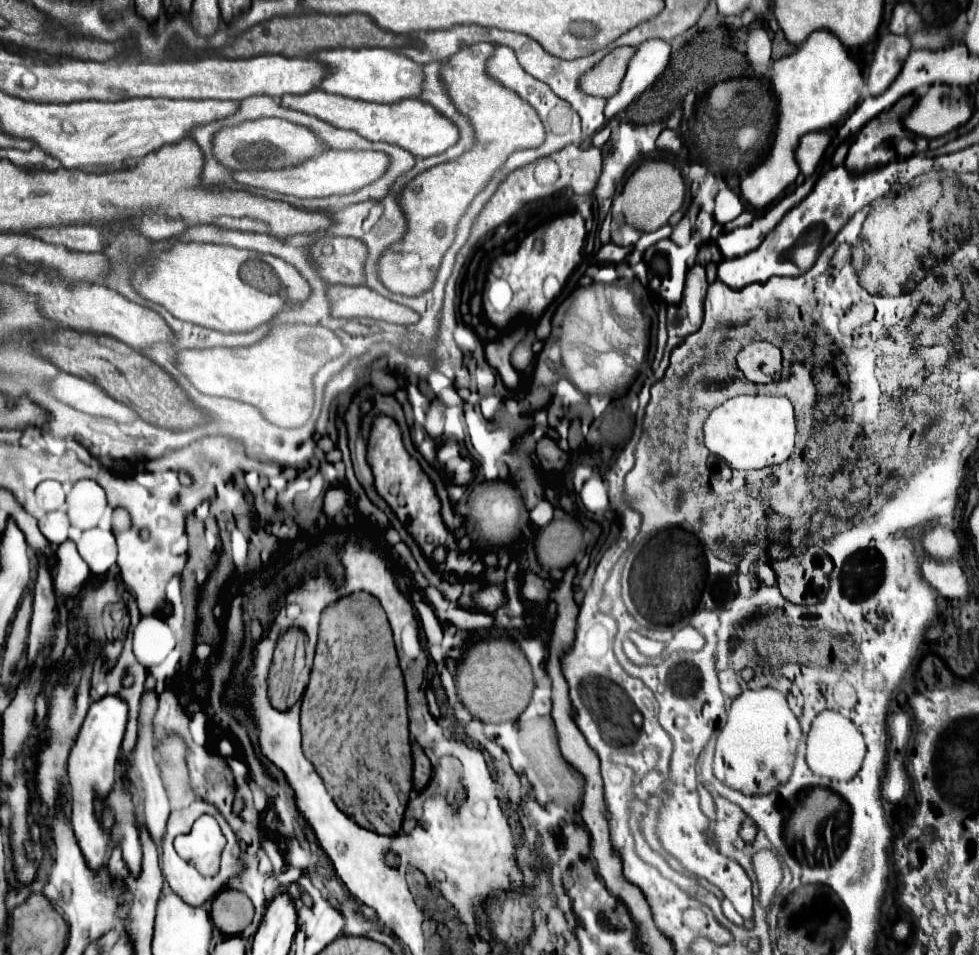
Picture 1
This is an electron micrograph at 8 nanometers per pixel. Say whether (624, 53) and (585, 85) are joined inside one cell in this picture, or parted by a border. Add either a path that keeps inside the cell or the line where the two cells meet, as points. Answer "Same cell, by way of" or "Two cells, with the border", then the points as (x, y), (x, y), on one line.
Same cell, by way of (610, 75)

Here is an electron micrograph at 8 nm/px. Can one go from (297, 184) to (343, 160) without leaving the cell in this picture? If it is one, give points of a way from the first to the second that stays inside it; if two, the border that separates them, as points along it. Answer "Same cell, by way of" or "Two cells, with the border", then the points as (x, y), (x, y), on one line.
Same cell, by way of (318, 181)

